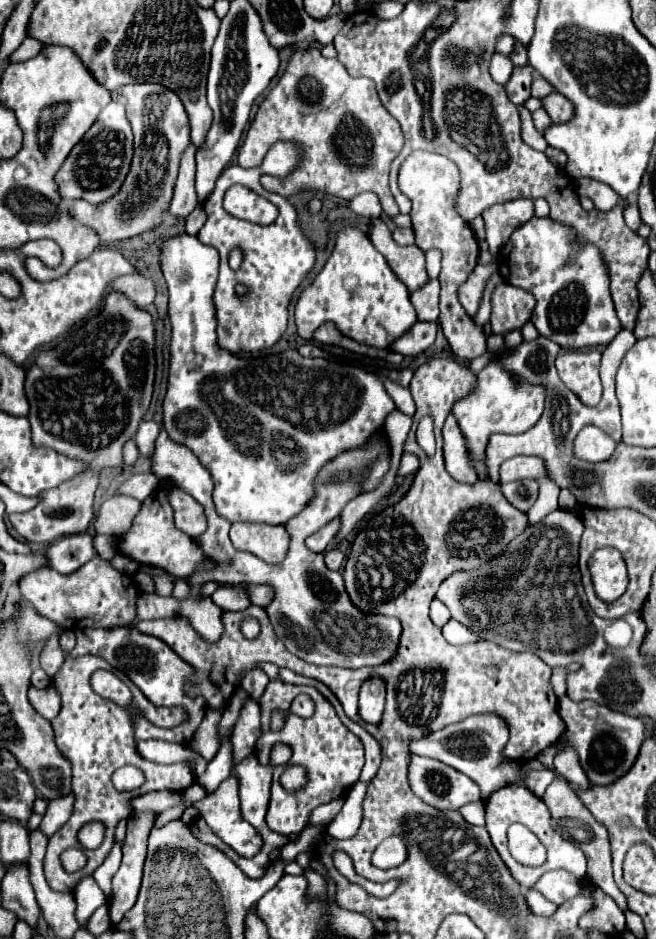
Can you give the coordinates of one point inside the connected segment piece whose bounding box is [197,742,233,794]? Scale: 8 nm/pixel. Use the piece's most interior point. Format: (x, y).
(219, 768)

